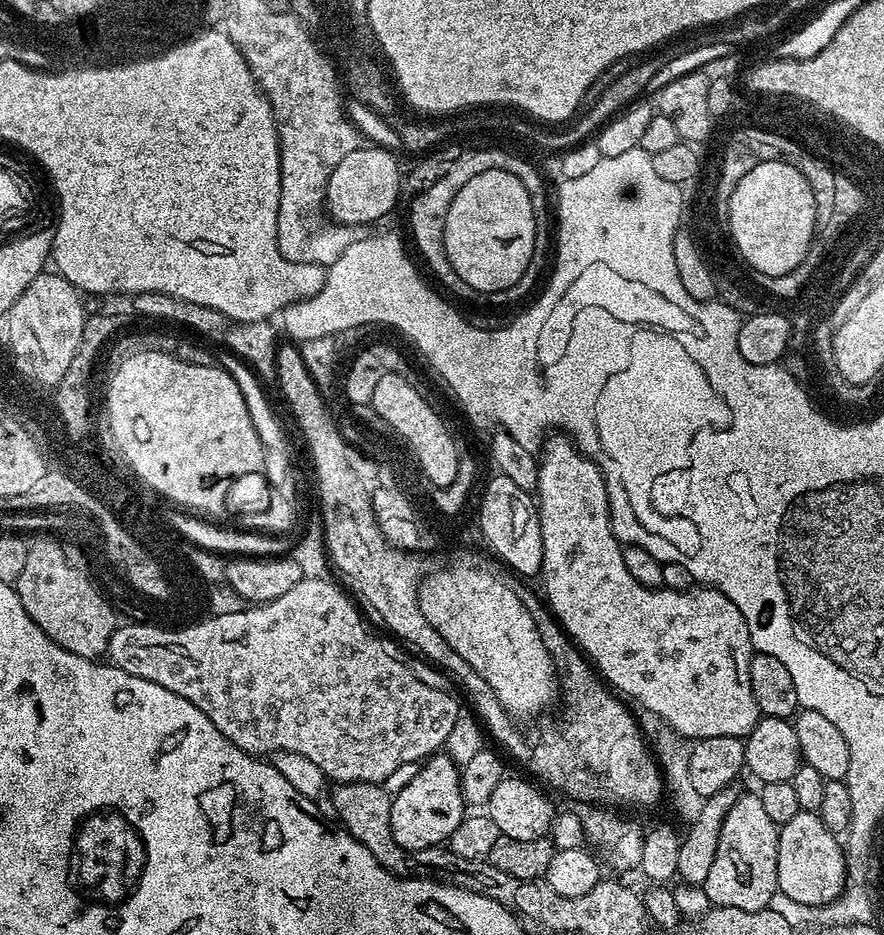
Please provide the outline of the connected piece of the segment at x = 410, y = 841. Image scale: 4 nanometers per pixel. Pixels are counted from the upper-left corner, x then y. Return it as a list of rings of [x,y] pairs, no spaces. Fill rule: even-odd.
[[[432,754],[413,771],[410,782],[392,796],[390,830],[398,846],[417,852],[448,842],[466,815],[464,795],[460,789],[461,769],[447,754]]]

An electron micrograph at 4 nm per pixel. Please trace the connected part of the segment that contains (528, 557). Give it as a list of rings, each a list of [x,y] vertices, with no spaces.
[[[492,474],[480,496],[478,523],[483,543],[492,547],[493,554],[506,567],[513,568],[520,576],[535,577],[539,573],[542,558],[540,518],[536,515],[534,500],[529,493],[522,491],[510,478]]]

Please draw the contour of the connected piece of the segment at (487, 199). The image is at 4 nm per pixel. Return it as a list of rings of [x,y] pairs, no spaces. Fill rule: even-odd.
[[[486,170],[478,174],[478,178],[470,178],[470,182],[458,190],[458,198],[454,198],[450,214],[446,214],[444,249],[448,261],[458,274],[461,285],[473,287],[474,290],[498,291],[514,286],[530,264],[534,240],[535,216],[530,194],[526,194],[526,186],[522,186],[522,182],[506,170]]]

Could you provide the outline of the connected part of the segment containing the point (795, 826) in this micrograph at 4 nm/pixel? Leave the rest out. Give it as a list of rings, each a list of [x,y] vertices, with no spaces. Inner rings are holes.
[[[815,812],[794,814],[790,822],[779,825],[778,888],[805,906],[823,906],[840,898],[846,887],[846,852],[837,833],[826,830]]]

